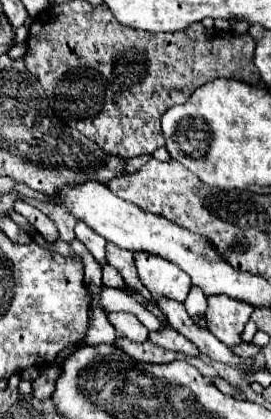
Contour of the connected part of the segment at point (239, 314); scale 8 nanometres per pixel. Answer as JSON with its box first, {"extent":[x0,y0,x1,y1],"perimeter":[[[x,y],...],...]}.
{"extent":[206,295,252,347],"perimeter":[[[210,295],[208,297],[208,311],[206,311],[206,325],[210,333],[214,333],[220,341],[228,347],[238,345],[240,333],[252,315],[252,305],[246,301],[236,301],[228,295]]]}

